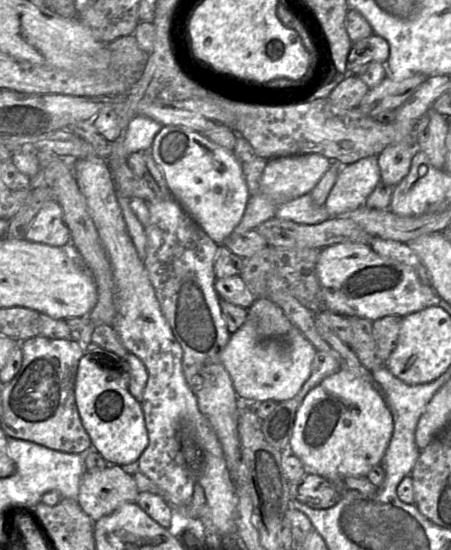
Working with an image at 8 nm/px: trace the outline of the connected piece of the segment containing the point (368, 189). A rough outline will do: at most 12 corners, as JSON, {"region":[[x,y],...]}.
{"region":[[378,156],[343,165],[324,203],[330,217],[363,206]]}

